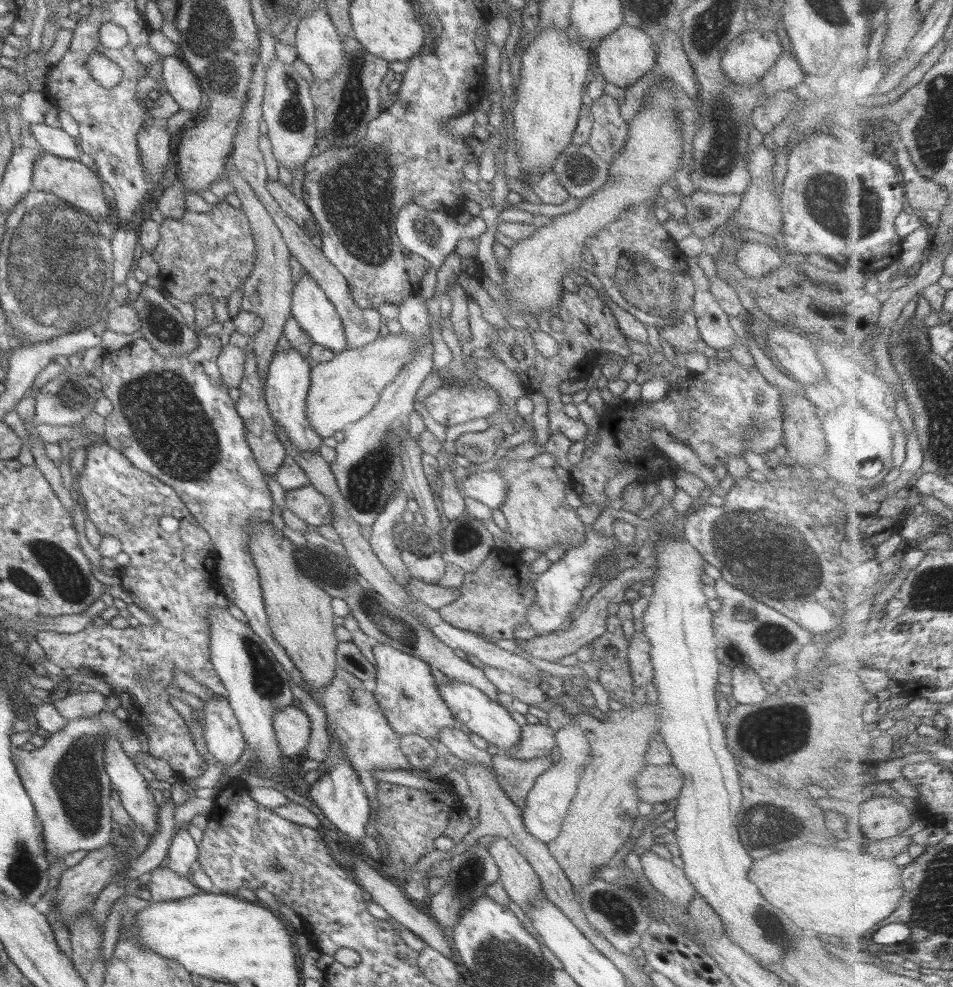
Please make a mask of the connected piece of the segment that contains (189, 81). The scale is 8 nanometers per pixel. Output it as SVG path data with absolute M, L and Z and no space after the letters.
M177 56L160 58L159 61L162 66L162 84L166 88L165 94L175 102L180 110L194 112L204 99L196 76Z

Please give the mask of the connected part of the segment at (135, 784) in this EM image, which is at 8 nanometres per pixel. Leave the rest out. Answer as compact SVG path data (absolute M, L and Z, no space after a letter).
M111 737L106 740L103 753L103 768L105 774L110 780L110 787L115 790L119 796L119 804L123 806L123 810L127 812L131 818L130 826L137 827L145 831L150 840L156 831L156 814L158 807L153 801L151 795L151 788L148 786L147 781L143 779L141 774L135 769L134 761L127 757L127 754L121 749L121 740Z

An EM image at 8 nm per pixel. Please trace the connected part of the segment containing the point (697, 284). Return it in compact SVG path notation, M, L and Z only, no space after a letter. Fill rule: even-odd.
M686 256L688 275L693 282L692 311L696 318L699 339L715 350L728 348L736 335L727 323L727 315L718 307L708 289L708 280L696 263L696 257Z

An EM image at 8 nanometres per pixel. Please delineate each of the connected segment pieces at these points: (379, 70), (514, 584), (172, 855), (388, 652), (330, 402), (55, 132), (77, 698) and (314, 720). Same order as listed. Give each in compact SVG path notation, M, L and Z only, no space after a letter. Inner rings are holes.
M351 34L345 36L342 42L342 61L339 63L337 70L331 78L322 81L321 79L313 79L313 82L308 84L308 93L310 94L312 105L314 106L314 121L316 128L316 143L315 147L320 152L327 149L343 149L354 145L366 131L366 124L375 118L382 110L379 107L379 93L377 87L381 85L383 76L387 74L388 62L381 60L371 54L368 54Z
M500 544L489 550L486 560L481 561L474 571L464 574L458 595L449 604L438 608L441 620L459 630L484 634L497 641L513 639L516 626L526 623L528 604L534 602L536 593L533 586L536 574L530 569L530 563L523 561L519 553Z
M187 829L177 830L167 850L167 870L171 870L171 874L175 876L189 877L197 861L197 850L198 846L187 833Z
M377 642L372 643L372 653L375 659L372 695L389 726L398 736L417 735L424 739L436 740L439 731L455 726L451 711L440 697L438 686L426 662Z
M388 333L382 337L375 337L369 344L354 348L353 350L343 349L341 352L335 353L331 360L324 363L312 364L310 367L310 388L307 389L305 395L305 420L309 424L309 428L319 438L331 437L337 431L344 431L353 422L359 421L379 399L381 390L399 373L399 369L412 359L414 354L414 340L403 333L393 335Z
M20 121L20 126L29 129L30 133L36 138L45 153L67 159L78 160L80 150L75 146L74 138L67 135L61 128L49 127L41 124L27 124Z
M79 691L77 694L67 694L66 697L53 702L56 711L65 719L91 717L103 710L106 696L98 691Z
M289 679L289 687L291 688L291 695L297 701L298 709L303 711L309 718L309 738L302 758L321 762L327 758L329 753L329 738L325 730L325 714L321 706L311 700L305 690L297 686L297 684L293 684L291 679Z

